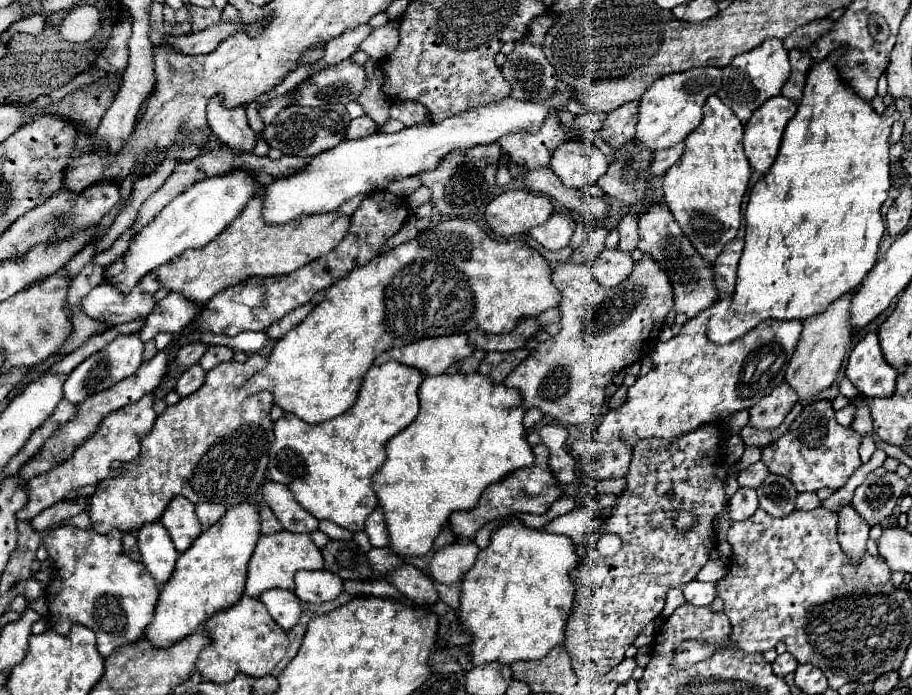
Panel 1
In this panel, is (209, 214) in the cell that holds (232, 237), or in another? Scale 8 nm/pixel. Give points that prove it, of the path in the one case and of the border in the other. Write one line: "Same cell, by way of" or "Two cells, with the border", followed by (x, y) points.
Two cells, with the border (178, 258), (187, 250), (204, 248), (205, 244), (221, 235), (221, 232), (224, 232), (225, 228), (228, 228), (241, 215), (245, 206), (258, 195)

